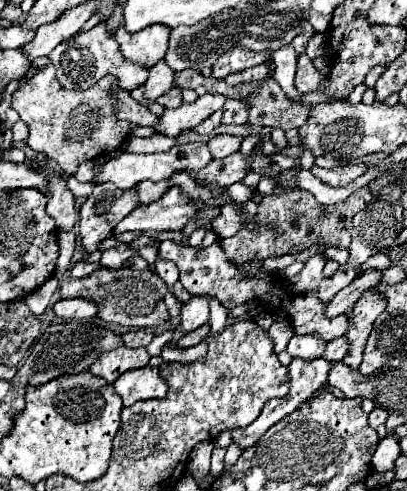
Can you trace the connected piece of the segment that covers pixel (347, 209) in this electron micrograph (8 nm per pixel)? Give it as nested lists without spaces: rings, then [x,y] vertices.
[[[369,187],[357,189],[343,205],[333,207],[335,211],[323,209],[308,191],[299,188],[287,190],[283,194],[263,198],[258,207],[257,225],[243,225],[233,237],[221,239],[221,249],[233,263],[245,263],[253,259],[267,259],[285,255],[291,249],[303,249],[311,245],[333,245],[349,249],[351,243],[351,219],[357,211],[371,203],[373,195]]]

